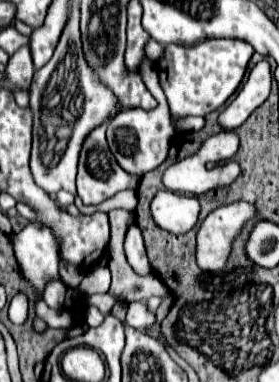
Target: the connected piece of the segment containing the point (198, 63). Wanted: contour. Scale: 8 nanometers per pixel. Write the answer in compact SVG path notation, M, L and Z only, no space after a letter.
M206 39L194 47L166 45L164 57L156 63L156 69L172 119L184 119L190 115L206 117L208 113L220 109L238 89L252 53L254 49L238 39Z

